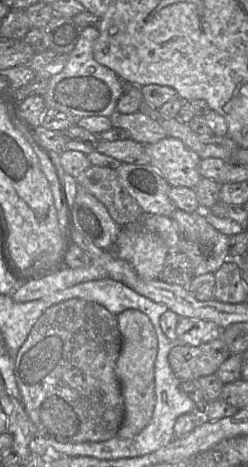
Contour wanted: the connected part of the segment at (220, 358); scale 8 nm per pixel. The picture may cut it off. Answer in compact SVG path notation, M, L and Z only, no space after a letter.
M219 338L199 346L173 344L168 361L175 376L181 381L187 381L215 374L220 365L232 355L226 343Z

